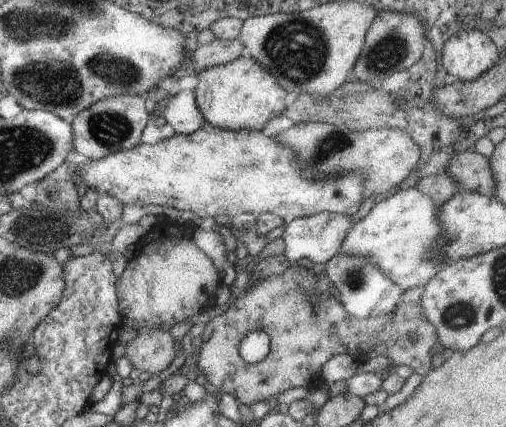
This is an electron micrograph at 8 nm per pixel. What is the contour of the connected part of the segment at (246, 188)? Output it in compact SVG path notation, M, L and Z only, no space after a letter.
M206 125L204 128L200 128L198 131L191 133L190 135L185 136L184 134L176 134L170 136L169 138L160 140L158 143L148 145L148 144L138 144L135 148L129 150L120 150L115 151L114 153L108 154L105 158L100 158L97 160L88 160L86 163L83 163L83 166L80 166L77 169L75 175L72 176L71 180L74 182L78 178L80 181L83 181L83 184L86 185L87 189L96 190L100 194L108 194L113 198L116 198L118 201L121 201L124 206L135 205L135 206L160 206L160 207L174 207L178 211L192 211L194 215L198 217L230 217L231 219L234 216L251 213L259 214L263 212L275 213L278 217L282 217L284 224L290 223L293 219L313 216L314 214L319 214L320 212L330 212L337 213L342 215L354 215L356 209L360 207L360 201L362 197L366 195L362 189L365 189L365 175L362 170L354 170L351 173L341 174L340 176L328 176L322 178L312 178L311 175L306 175L302 173L302 170L297 165L295 158L293 157L294 153L290 148L287 148L285 145L282 145L280 142L275 140L275 137L272 137L271 131L262 131L262 132L253 132L250 130L227 130L220 129L214 126Z

